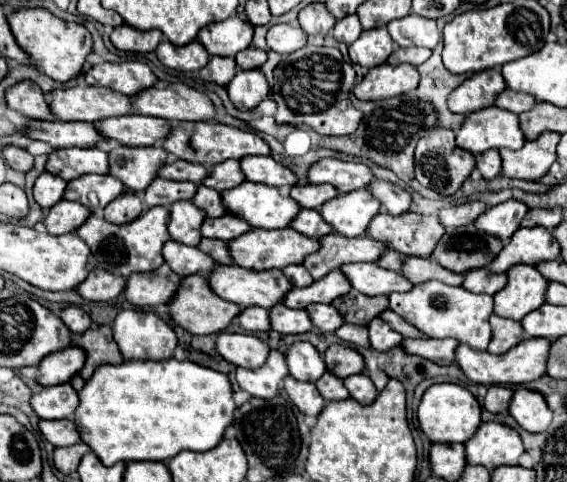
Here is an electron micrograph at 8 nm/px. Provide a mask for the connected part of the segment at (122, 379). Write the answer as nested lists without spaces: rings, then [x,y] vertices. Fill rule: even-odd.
[[[123,361],[119,365],[99,365],[93,377],[77,393],[79,407],[75,409],[75,425],[81,441],[99,457],[103,465],[117,461],[169,461],[179,451],[209,451],[221,437],[225,427],[233,421],[235,403],[233,389],[227,375],[201,367],[191,361]]]

